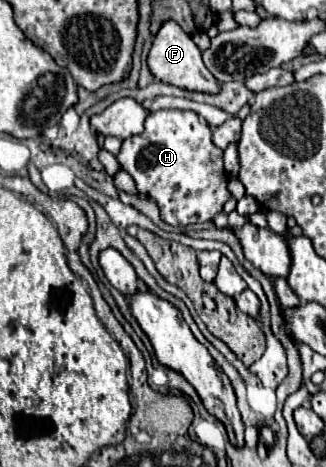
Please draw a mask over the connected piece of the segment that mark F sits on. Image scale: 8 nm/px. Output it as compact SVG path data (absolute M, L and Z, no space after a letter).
M171 20L171 24L163 24L159 34L153 38L153 46L151 46L147 64L149 64L151 74L165 84L173 84L177 88L185 88L191 92L207 92L207 94L221 92L221 84L205 68L205 64L201 60L201 50L193 42L193 38L189 34L185 34L179 28L179 24L175 24L173 20Z

